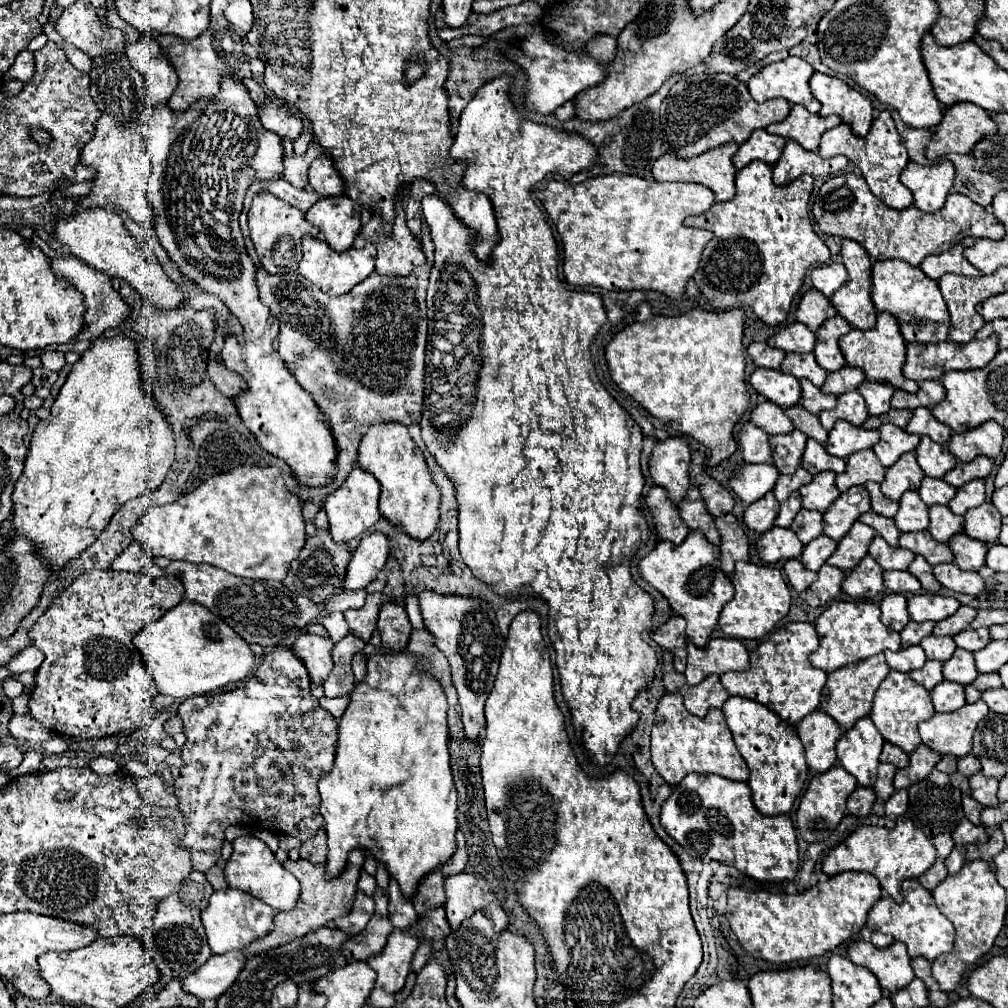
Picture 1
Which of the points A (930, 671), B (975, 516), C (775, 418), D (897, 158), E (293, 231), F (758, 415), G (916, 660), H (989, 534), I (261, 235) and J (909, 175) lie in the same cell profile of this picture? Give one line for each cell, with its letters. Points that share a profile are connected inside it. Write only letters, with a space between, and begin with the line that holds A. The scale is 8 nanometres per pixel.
A
B H
C F
D
E I
G
J

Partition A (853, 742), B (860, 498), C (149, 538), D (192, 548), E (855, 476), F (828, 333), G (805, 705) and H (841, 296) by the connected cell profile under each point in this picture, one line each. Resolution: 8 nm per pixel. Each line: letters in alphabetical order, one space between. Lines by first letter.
A
B
C D
E
F
G
H

